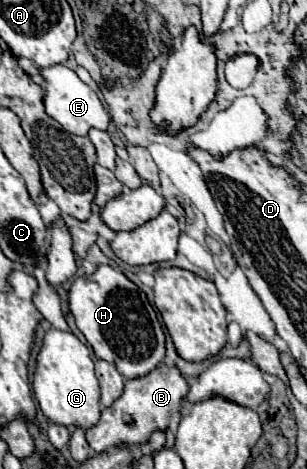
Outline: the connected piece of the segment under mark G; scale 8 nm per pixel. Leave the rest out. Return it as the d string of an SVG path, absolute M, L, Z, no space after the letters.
M49 328L43 336L33 374L33 392L43 414L63 426L89 428L99 422L99 382L89 348L73 334Z

